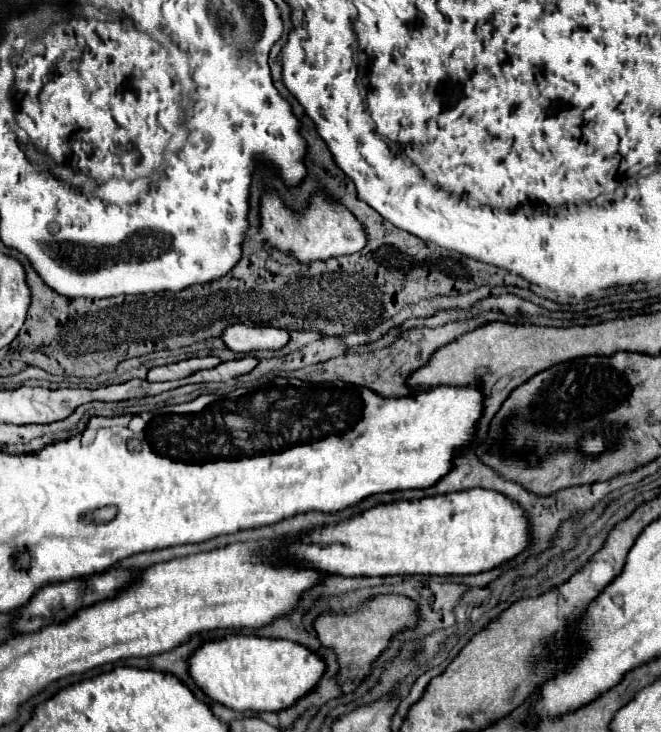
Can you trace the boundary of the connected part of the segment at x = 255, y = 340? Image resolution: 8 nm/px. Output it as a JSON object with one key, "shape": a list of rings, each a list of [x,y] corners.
{"shape":[[[233,324],[223,330],[219,336],[231,352],[253,352],[253,350],[279,350],[287,344],[289,334],[273,326],[243,326]]]}

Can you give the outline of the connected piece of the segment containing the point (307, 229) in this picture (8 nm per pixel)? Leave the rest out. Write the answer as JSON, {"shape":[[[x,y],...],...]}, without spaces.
{"shape":[[[267,192],[261,200],[261,232],[267,236],[271,246],[281,246],[281,250],[301,258],[301,262],[353,254],[361,250],[367,240],[365,228],[357,222],[357,218],[353,218],[341,204],[329,200],[325,194],[315,194],[303,214],[293,214],[283,206],[275,192]]]}

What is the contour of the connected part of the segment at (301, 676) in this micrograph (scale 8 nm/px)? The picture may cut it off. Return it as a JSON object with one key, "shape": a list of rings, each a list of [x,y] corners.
{"shape":[[[241,634],[203,644],[189,666],[193,680],[209,698],[239,712],[281,712],[313,692],[327,668],[315,652],[291,640]]]}

